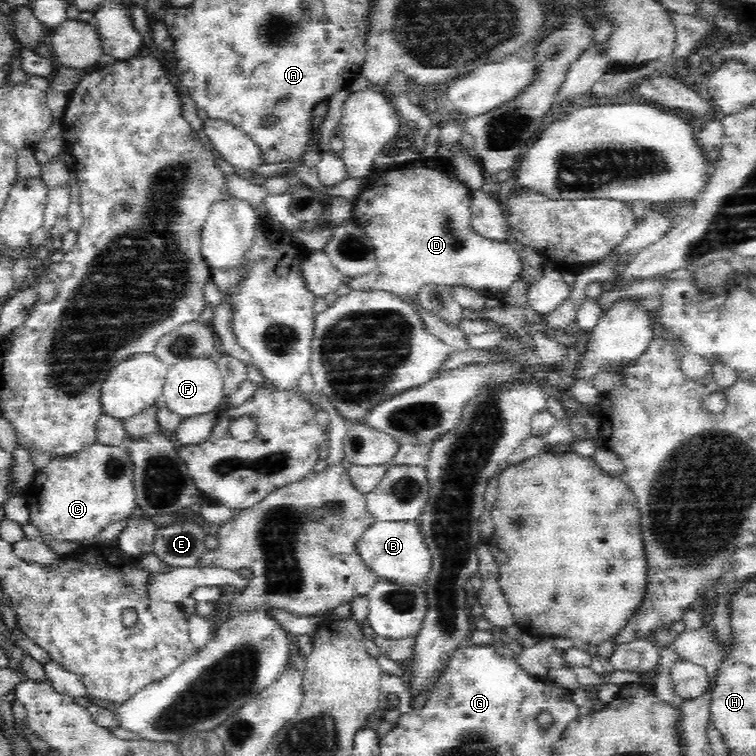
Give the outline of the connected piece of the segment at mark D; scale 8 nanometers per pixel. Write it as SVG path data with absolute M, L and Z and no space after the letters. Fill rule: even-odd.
M418 157L406 166L397 166L389 172L378 171L366 180L366 190L358 196L358 200L352 202L350 218L372 241L377 267L368 274L351 278L349 286L352 290L385 290L411 302L426 284L445 287L460 284L483 291L489 296L503 289L508 291L521 278L523 261L515 250L516 244L512 240L492 240L473 229L470 189L456 176L455 170L444 157Z

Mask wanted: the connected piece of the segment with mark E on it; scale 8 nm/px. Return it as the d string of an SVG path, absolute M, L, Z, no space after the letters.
M183 515L179 517L179 522L156 528L153 553L173 568L197 566L203 554L208 552L204 544L208 532L198 523L185 520Z

